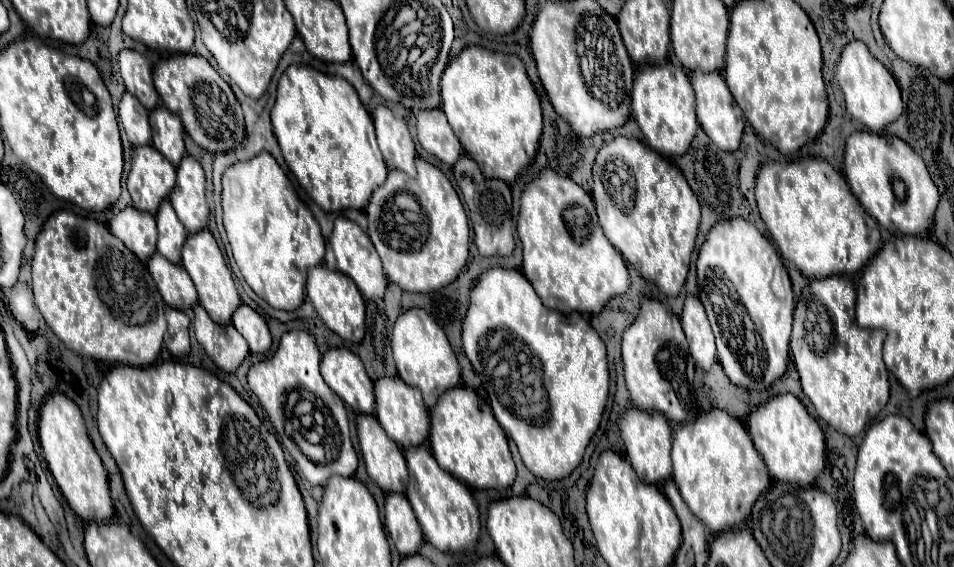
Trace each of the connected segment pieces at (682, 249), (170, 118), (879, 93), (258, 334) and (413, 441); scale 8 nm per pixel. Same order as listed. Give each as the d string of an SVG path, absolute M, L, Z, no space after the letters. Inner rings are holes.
M620 137L602 145L594 161L592 175L592 197L598 211L598 223L608 241L640 271L646 281L656 283L664 295L678 297L690 271L690 257L700 225L700 203L688 187L684 175L680 175L680 169L674 169L670 161L666 161L660 153L652 151L652 147L648 147L646 143Z
M164 105L150 111L150 127L152 127L152 145L172 163L180 165L186 155L184 149L184 125L178 115L172 115Z
M852 41L848 47L844 47L840 63L836 67L836 81L846 97L846 109L848 113L858 119L864 127L868 127L872 133L882 133L886 125L896 121L902 113L902 95L896 79L890 75L890 71L868 51L868 47L862 41Z
M240 305L232 315L232 325L246 339L252 353L266 353L272 345L266 319L248 305Z
M380 377L374 383L374 395L376 395L374 415L390 439L394 439L402 449L408 449L412 445L422 445L426 441L430 431L430 417L428 409L424 407L420 391L408 387L400 377Z

